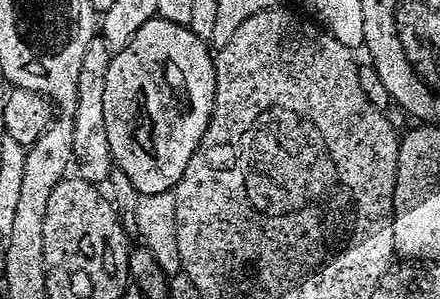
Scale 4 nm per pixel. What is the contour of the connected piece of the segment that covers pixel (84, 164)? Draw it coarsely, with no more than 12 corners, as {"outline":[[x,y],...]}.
{"outline":[[111,52],[83,53],[73,118],[76,174],[100,185],[115,166],[103,125]]}

